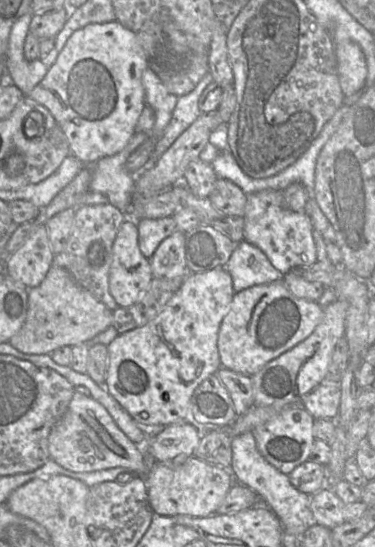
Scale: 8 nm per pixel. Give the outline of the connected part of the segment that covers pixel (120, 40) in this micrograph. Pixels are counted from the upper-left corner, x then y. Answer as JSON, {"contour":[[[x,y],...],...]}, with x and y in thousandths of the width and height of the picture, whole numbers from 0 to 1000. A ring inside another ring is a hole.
{"contour":[[[315,38],[283,42],[245,42],[200,57],[179,73],[171,88],[157,97],[147,115],[139,119],[123,139],[101,152],[69,179],[85,181],[133,201],[163,236],[181,252],[189,283],[224,300],[251,300],[264,291],[307,283],[325,276],[363,243],[363,227],[389,194],[387,166],[379,154],[379,133],[400,121],[395,104],[379,88],[365,66],[355,57],[328,48]]]}

